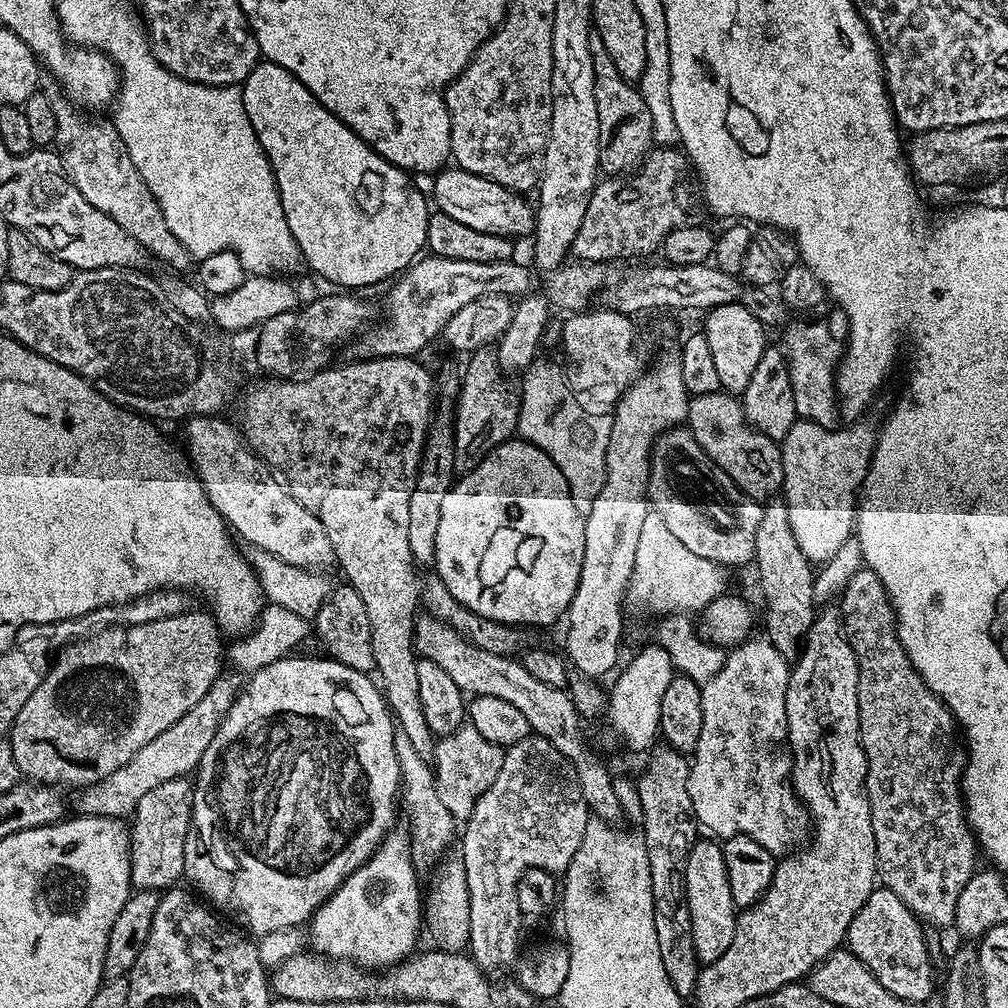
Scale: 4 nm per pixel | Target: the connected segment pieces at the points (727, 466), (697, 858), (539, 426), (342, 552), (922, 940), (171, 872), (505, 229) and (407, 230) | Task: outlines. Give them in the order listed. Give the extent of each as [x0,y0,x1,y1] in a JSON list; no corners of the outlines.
[[686,392,784,502],[686,839,738,965],[517,359,612,515],[239,356,437,762],[846,886,938,1004],[130,776,192,892],[430,166,536,238],[242,64,430,290]]

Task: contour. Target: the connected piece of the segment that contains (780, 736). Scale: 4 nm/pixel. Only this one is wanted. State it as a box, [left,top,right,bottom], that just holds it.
[688,634,810,858]

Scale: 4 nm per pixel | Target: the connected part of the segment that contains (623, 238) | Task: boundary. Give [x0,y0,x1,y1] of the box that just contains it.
[571,146,698,264]

